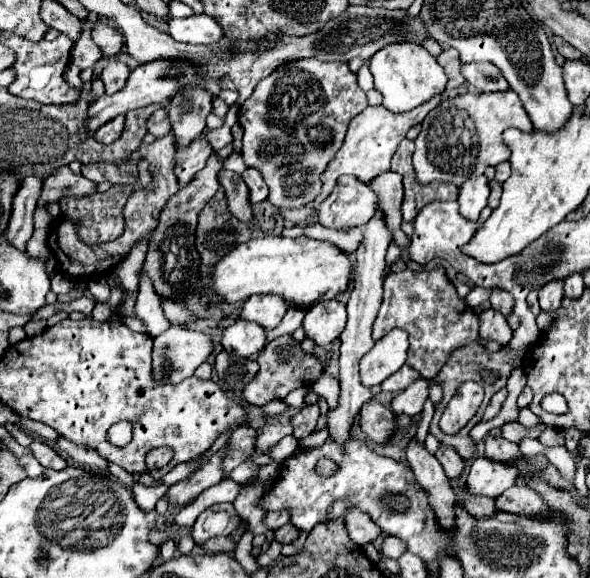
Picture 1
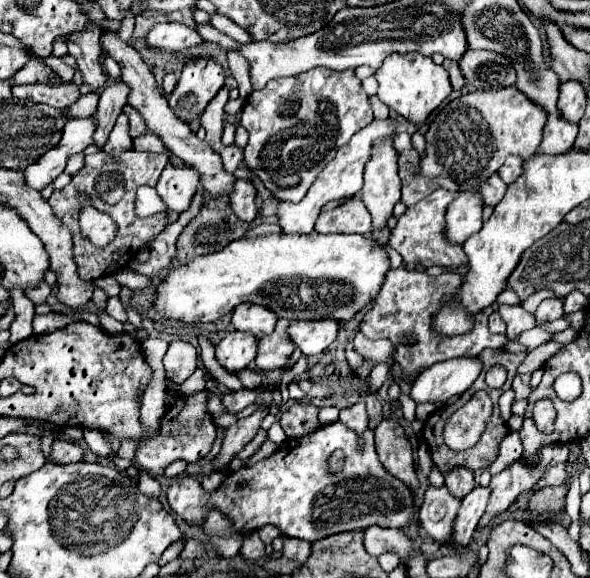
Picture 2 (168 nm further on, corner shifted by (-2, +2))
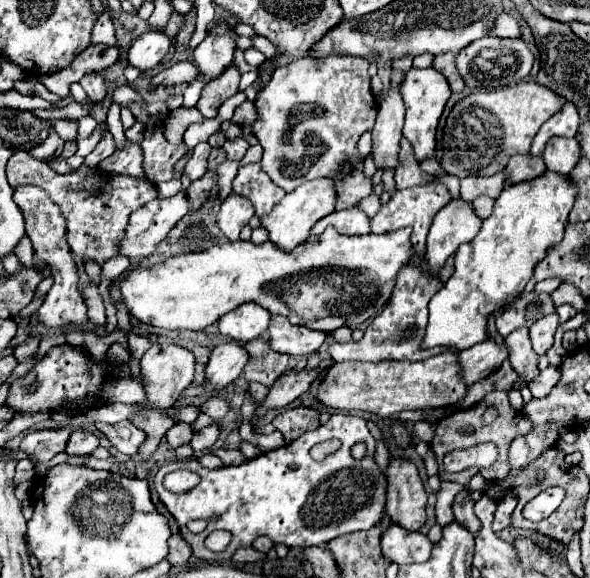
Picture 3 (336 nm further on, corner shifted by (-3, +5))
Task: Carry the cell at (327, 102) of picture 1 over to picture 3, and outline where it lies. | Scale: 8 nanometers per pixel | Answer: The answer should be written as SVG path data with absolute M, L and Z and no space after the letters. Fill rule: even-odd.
M300 58L286 66L280 66L272 80L258 92L254 106L258 118L252 122L252 134L258 138L262 146L262 170L270 176L270 180L286 190L298 188L306 180L314 180L320 176L332 176L338 184L338 202L336 210L352 208L358 200L370 196L372 182L364 178L362 174L362 158L356 150L358 138L374 126L376 120L376 98L370 88L370 74L368 74L370 62L366 58L324 58L322 62L316 62L312 58ZM344 160L350 160L358 166L356 172L348 176L340 176L340 164Z

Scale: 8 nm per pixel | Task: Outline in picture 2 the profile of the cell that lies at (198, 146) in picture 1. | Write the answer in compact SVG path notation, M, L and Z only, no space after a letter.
M167 163L157 183L157 193L165 203L165 213L183 213L191 205L191 197L197 193L197 187L199 173L193 167L185 165L179 169Z

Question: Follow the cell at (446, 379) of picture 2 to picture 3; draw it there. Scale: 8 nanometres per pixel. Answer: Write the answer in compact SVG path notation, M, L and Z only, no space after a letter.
M484 340L472 348L458 352L460 378L466 386L486 378L494 368L498 368L508 358L508 348L498 346L494 340Z

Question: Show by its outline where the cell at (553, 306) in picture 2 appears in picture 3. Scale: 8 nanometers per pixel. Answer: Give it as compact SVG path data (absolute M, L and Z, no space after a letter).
M546 314L544 318L538 318L532 328L530 328L530 340L532 340L532 350L536 354L544 354L552 346L554 332L558 328L558 314Z

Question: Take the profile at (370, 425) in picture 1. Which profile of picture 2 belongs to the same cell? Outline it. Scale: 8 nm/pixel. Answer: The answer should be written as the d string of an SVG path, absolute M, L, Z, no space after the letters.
M383 419L375 429L375 447L383 467L415 493L419 489L419 479L413 465L413 449L403 427L397 421Z

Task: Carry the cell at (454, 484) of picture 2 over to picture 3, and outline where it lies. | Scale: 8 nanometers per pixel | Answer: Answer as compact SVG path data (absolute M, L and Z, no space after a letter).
M470 490L458 492L456 498L454 498L454 504L452 504L452 510L454 510L454 518L462 526L468 526L468 530L472 534L476 534L476 530L480 528L480 522L478 522L476 514L474 514L474 500L470 496L472 496Z

